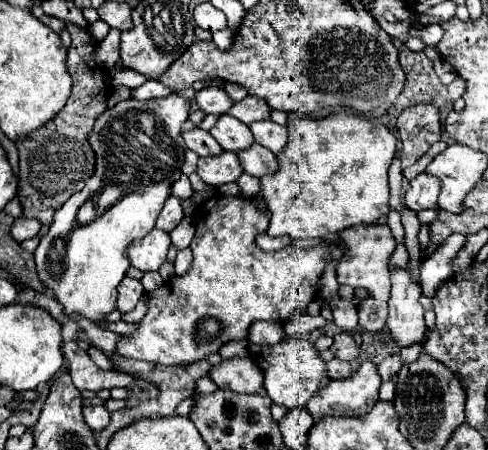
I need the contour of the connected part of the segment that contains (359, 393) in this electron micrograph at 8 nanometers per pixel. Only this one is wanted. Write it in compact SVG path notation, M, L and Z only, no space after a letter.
M364 361L360 369L348 381L332 381L326 389L322 389L322 397L314 397L308 401L310 415L318 421L326 415L366 415L378 401L380 377L376 365Z

